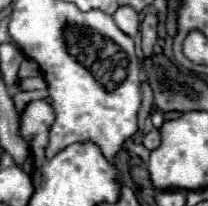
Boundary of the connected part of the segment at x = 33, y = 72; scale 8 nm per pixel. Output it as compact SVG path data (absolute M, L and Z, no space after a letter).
M24 58L22 66L20 66L20 72L18 72L18 78L22 80L22 78L28 78L28 76L38 76L38 74L40 74L40 70L38 70L36 62L32 62L32 60Z

